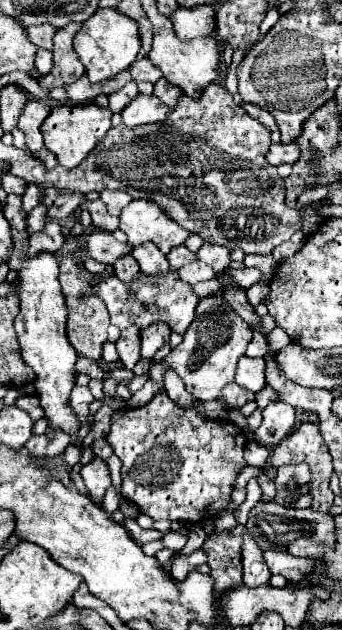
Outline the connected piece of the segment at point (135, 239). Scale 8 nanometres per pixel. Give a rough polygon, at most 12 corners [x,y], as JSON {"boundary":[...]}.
{"boundary":[[131,200],[119,228],[131,246],[153,242],[163,254],[189,230],[153,200]]}

